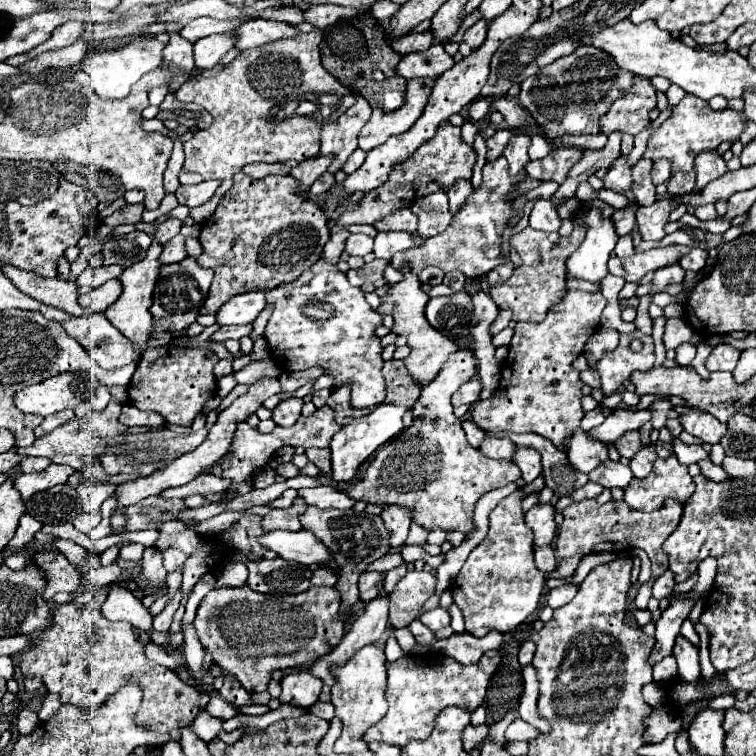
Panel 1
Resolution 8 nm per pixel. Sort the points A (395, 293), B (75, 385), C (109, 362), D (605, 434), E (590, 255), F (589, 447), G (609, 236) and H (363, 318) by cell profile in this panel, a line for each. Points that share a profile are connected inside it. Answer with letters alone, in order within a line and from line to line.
A
B
C
D
E G
F
H

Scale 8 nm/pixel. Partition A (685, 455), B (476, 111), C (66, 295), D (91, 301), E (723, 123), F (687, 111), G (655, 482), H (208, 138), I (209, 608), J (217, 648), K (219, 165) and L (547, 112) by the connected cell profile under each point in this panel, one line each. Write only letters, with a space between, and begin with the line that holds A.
A
B
C
D
E F
G
H K
I J
L

